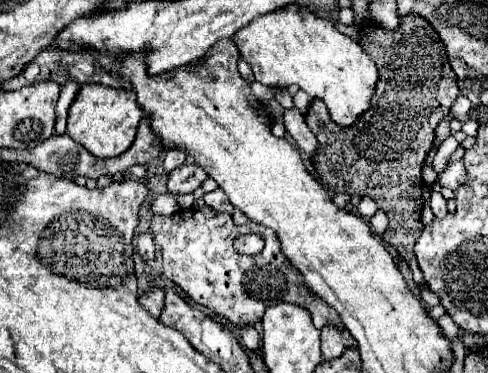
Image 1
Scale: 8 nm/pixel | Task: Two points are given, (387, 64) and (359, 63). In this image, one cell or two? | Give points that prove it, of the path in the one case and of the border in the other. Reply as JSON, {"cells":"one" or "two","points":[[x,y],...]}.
{"cells":"two","points":[[359,118],[364,112],[368,111],[369,103],[379,80],[376,63],[366,54],[359,41]]}

